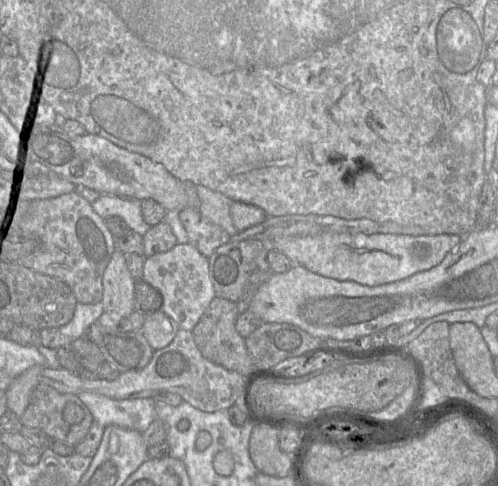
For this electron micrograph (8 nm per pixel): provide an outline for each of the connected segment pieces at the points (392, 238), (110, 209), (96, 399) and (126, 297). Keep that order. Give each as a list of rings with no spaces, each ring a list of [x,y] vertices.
[[[324,232],[316,235],[272,235],[268,247],[288,257],[294,265],[339,281],[355,281],[366,286],[378,286],[403,280],[442,262],[445,256],[462,241],[456,234],[351,234]]]
[[[100,195],[91,205],[93,210],[103,220],[111,216],[120,217],[131,230],[142,236],[151,227],[143,219],[141,201],[139,199],[125,198],[117,195]]]
[[[93,392],[77,395],[102,427],[116,425],[140,433],[156,418],[153,397],[117,400]]]
[[[116,248],[103,274],[102,305],[115,319],[130,315],[135,308],[135,279],[130,274],[125,255]]]

